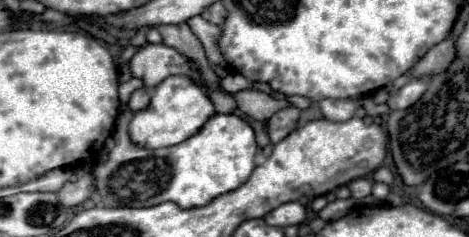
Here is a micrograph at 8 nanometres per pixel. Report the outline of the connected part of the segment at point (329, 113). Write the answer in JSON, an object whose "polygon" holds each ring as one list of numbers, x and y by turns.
{"polygon":[[324,99,320,101,320,109,328,121,348,121,356,111,356,101,350,99]]}

